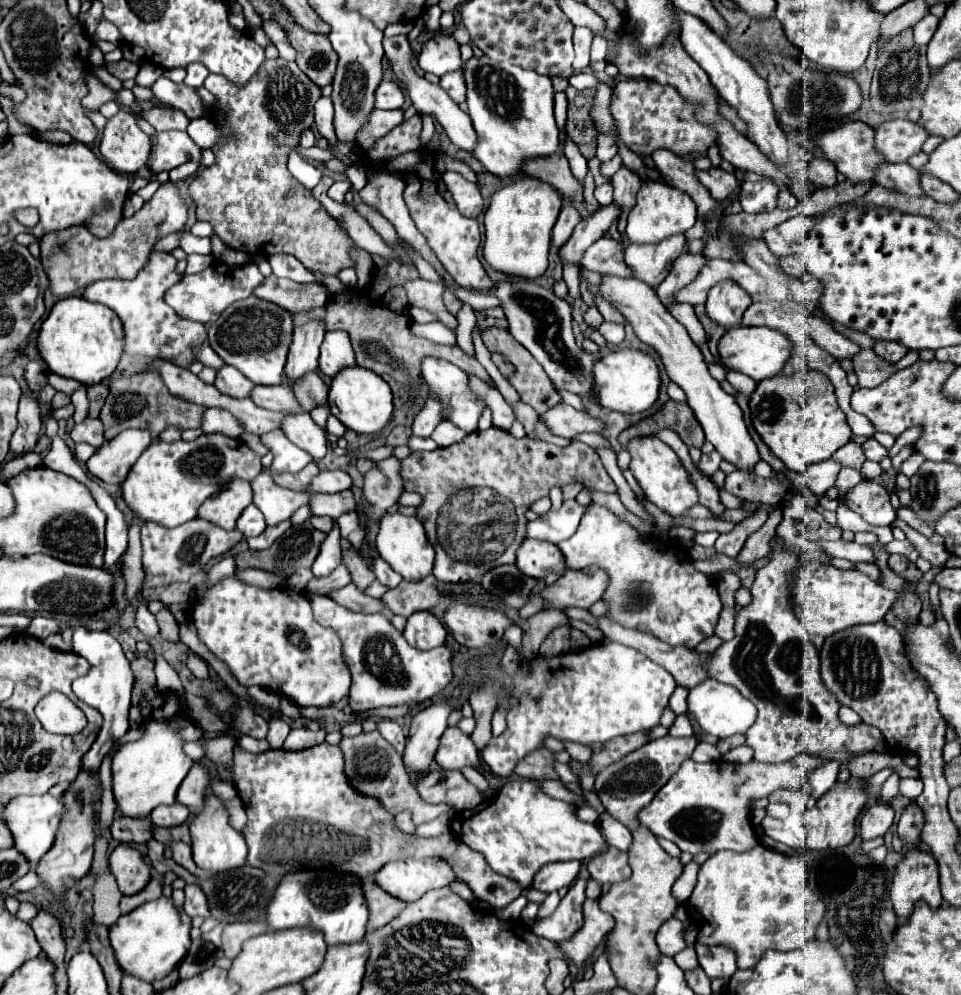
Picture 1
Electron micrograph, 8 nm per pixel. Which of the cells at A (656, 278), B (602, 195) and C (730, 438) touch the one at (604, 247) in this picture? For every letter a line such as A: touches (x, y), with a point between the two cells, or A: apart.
A: touches (625, 261)
B: apart
C: touches (616, 276)

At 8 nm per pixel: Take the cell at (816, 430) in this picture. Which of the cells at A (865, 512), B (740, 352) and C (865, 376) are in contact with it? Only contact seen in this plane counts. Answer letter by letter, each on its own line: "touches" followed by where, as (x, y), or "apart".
A: apart
B: touches (769, 378)
C: apart

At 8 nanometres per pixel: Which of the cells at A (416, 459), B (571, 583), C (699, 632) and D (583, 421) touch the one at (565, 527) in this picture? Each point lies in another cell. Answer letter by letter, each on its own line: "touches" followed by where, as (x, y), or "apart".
A: touches (526, 530)
B: apart
C: touches (577, 527)
D: apart

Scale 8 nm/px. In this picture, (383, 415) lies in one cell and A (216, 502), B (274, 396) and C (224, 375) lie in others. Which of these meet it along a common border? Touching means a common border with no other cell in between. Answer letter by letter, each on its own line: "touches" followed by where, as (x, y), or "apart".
A: apart
B: apart
C: apart

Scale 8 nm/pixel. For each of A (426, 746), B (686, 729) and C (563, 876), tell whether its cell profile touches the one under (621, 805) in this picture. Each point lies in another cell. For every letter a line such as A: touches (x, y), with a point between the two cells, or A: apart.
A: apart
B: touches (679, 737)
C: apart

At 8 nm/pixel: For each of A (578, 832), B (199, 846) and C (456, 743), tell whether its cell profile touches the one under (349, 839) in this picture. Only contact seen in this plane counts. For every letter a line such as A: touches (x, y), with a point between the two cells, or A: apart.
A: touches (485, 860)
B: touches (246, 847)
C: apart

